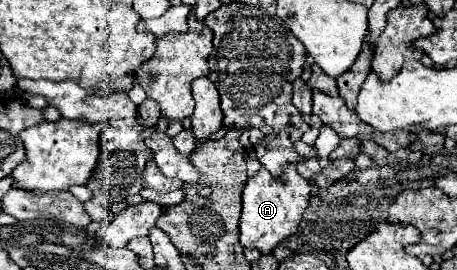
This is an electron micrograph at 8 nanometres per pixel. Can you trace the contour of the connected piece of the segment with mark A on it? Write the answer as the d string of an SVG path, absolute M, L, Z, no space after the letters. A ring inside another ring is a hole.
M286 166L284 182L276 182L268 174L268 170L260 168L260 172L246 182L244 192L242 192L242 216L240 216L240 244L242 244L242 248L254 248L254 250L260 250L260 254L270 254L282 240L296 234L296 230L302 222L302 214L304 214L308 200L310 200L310 190L312 190L312 184L306 182L296 172L296 166Z

